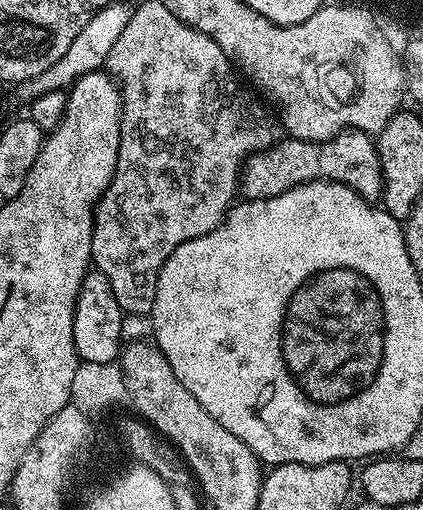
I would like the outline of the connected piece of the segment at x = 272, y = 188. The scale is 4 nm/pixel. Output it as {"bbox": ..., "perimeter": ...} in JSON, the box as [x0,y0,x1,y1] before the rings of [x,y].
{"bbox":[239,129,385,200],"perimeter":[[[346,129],[322,143],[282,138],[267,150],[259,151],[246,159],[241,169],[239,191],[245,199],[266,199],[279,193],[287,193],[287,189],[316,179],[342,183],[364,199],[380,200],[385,178],[381,172],[374,136],[365,131]]]}

